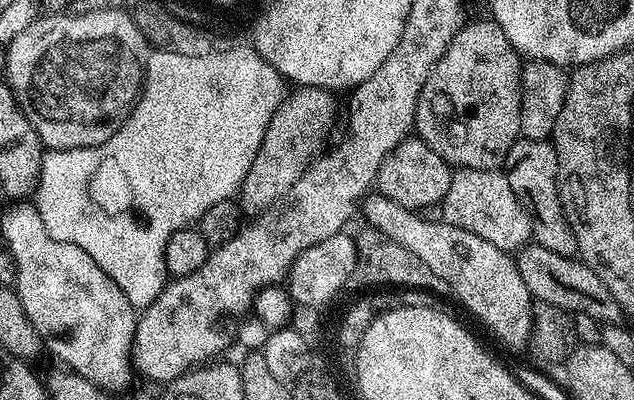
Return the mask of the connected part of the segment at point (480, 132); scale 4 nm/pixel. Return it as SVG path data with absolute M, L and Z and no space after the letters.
M485 18L478 19L475 23L463 22L456 37L452 37L448 49L444 49L444 57L440 57L432 73L428 73L428 81L424 81L424 89L420 93L414 114L417 138L427 143L454 169L499 170L506 163L512 145L518 142L522 133L520 109L524 63L512 41L504 37L504 29L500 29L493 18Z

